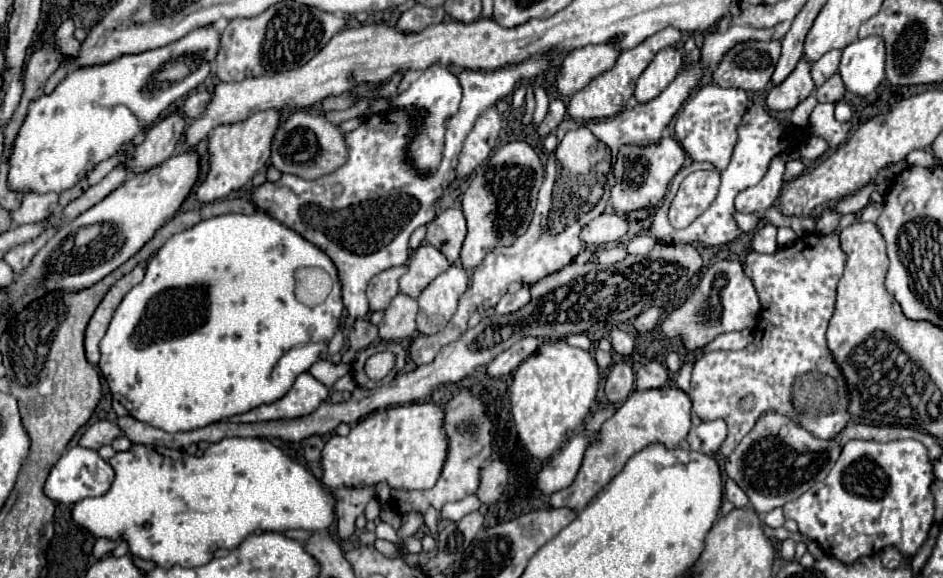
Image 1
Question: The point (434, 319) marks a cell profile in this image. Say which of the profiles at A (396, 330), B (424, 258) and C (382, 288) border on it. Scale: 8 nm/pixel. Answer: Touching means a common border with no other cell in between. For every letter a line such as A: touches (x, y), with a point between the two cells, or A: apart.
A: touches (416, 314)
B: touches (432, 280)
C: apart

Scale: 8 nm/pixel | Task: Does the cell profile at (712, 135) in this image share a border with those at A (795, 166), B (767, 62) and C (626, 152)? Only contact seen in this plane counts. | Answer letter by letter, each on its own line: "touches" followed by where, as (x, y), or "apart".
A: apart
B: touches (731, 87)
C: touches (681, 146)

